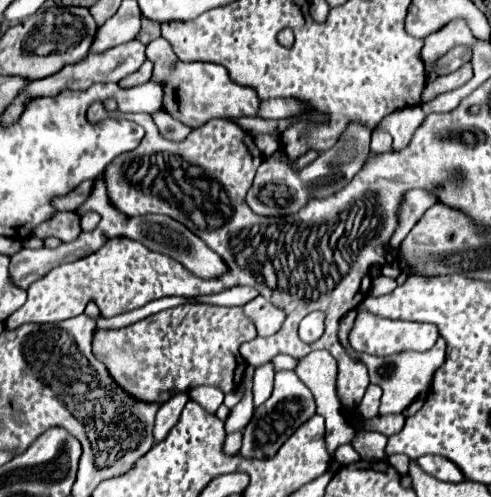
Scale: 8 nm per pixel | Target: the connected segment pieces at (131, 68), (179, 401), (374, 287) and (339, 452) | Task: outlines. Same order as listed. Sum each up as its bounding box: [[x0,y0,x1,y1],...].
[[1,40,147,126],[153,394,189,442],[369,276,397,296],[333,444,359,466]]

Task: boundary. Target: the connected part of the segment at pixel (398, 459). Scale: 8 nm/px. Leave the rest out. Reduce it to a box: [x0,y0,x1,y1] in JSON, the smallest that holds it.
[387,454,409,476]

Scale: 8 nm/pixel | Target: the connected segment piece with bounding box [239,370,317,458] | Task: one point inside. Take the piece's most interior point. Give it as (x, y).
(291, 404)

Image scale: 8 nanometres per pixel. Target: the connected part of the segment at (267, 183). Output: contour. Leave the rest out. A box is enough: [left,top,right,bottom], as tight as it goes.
[247,124,371,216]

